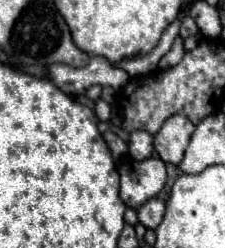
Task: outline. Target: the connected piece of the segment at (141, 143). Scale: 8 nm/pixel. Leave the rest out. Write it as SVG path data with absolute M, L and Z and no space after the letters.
M133 130L129 134L129 154L135 160L143 160L153 154L153 136L145 130Z

